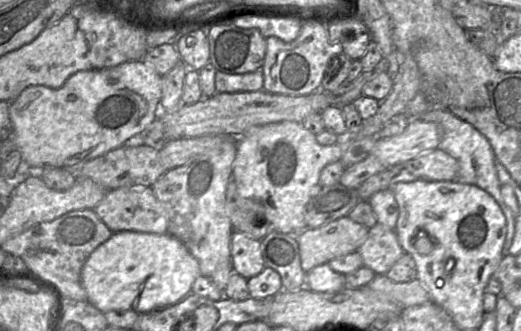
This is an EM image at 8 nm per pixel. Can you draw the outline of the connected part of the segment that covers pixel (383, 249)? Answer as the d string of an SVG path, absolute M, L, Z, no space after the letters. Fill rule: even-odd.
M375 224L368 230L368 235L357 252L363 266L376 275L385 275L404 254L394 230L382 224Z

